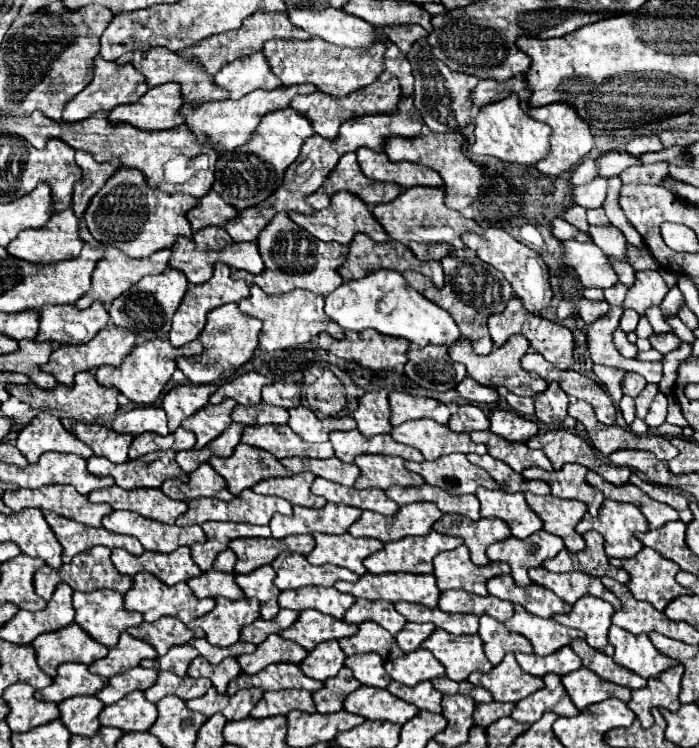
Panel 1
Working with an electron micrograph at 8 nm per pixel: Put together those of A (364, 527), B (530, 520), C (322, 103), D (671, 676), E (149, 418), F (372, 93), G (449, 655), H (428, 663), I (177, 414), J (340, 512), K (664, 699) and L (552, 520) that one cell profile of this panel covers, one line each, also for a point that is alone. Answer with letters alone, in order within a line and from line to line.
A
B
C F
D K
E
G
H
I
J
L

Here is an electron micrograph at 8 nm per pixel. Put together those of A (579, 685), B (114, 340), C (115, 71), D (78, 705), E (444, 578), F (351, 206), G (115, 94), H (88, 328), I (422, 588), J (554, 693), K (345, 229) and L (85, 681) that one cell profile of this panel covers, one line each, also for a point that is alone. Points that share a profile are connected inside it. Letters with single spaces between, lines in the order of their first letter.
A
B
C G
D
E
F K
H
I
J
L

